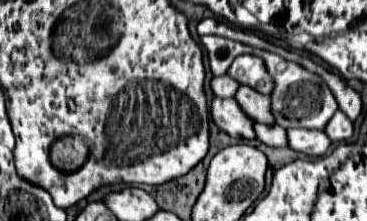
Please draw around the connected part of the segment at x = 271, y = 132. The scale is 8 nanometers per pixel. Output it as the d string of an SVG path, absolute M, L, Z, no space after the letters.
M255 124L255 130L257 130L257 138L267 144L267 146L287 146L287 130L273 124L273 126L267 126L267 124Z

